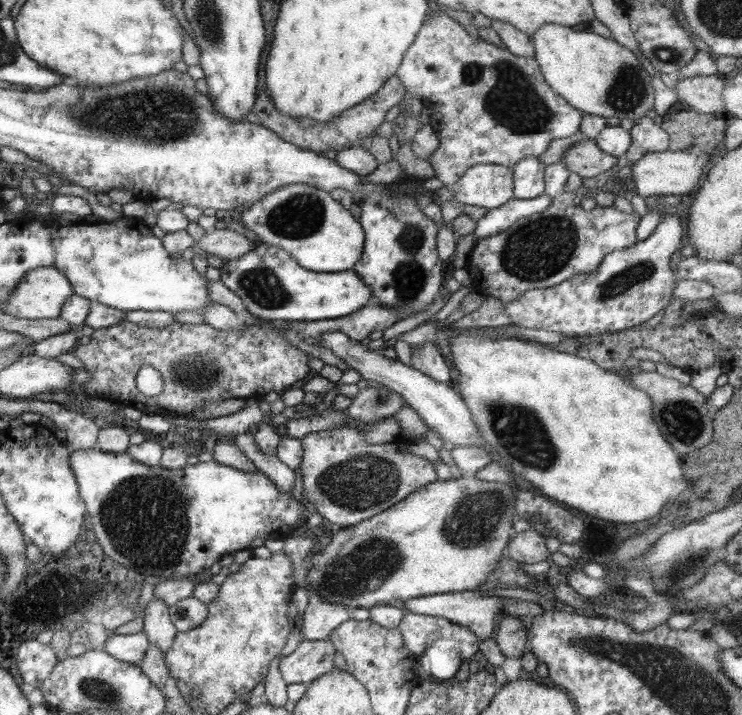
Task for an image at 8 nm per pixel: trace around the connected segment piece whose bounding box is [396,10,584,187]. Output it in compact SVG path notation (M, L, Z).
M430 11L416 42L406 51L396 74L412 96L420 96L424 106L432 109L430 125L439 134L439 147L429 156L434 176L444 187L457 183L469 168L477 164L500 164L512 168L527 156L539 157L556 138L568 138L581 130L584 112L574 108L546 80L532 56L516 56L508 48L476 39L445 13Z

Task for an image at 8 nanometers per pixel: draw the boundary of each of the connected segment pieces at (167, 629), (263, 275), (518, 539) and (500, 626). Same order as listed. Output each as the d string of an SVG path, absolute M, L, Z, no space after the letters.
M154 596L146 606L143 620L143 631L146 633L149 644L158 646L163 654L170 650L178 630L172 624L166 603Z
M260 244L249 255L227 260L220 267L220 280L244 303L250 314L264 320L291 320L314 322L322 319L340 319L360 311L373 297L374 292L358 273L312 272L302 268L285 249Z
M532 528L516 532L512 542L509 543L507 556L523 564L534 564L542 560L550 561L551 553L544 540L545 538Z
M505 614L494 628L494 637L506 658L519 659L528 652L527 634L520 616Z

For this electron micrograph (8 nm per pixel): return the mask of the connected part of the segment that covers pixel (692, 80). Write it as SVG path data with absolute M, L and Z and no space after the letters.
M726 76L675 77L675 89L679 102L704 114L723 115L725 103L722 93L725 89Z

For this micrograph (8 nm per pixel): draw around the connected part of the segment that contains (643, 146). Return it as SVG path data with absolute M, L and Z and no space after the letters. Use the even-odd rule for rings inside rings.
M642 117L635 121L630 132L631 145L626 151L629 164L648 153L669 150L669 134L661 127L658 120Z

